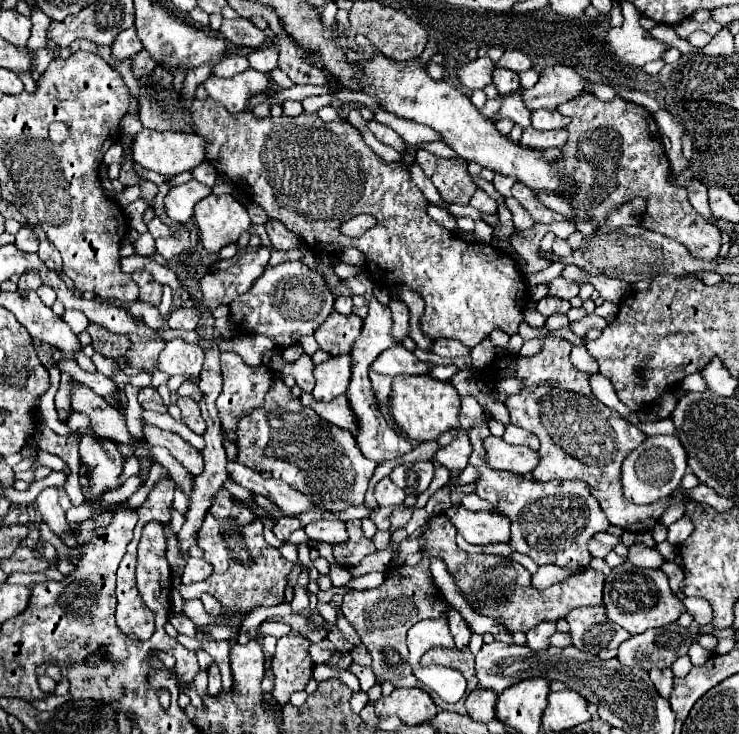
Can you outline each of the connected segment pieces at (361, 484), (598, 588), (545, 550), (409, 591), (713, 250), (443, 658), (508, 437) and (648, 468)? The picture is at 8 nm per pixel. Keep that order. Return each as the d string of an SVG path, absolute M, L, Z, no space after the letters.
M275 378L265 408L257 408L243 416L237 426L239 464L271 472L291 488L303 492L315 506L329 512L339 512L349 506L361 506L367 484L377 468L367 460L353 434L319 418L311 408L303 408L281 378Z
M447 516L431 518L429 526L431 528L423 534L423 538L427 540L427 546L429 546L429 554L445 560L449 572L457 578L457 586L461 588L463 596L479 614L495 618L499 624L503 624L511 632L527 632L529 628L535 628L543 620L565 618L565 614L573 608L601 604L605 576L589 566L583 572L567 576L565 580L553 584L547 590L537 590L531 586L529 572L521 564L507 560L503 556L463 552L455 544L457 532L455 532L455 526L451 526L451 522L447 520Z
M475 424L469 432L469 440L473 446L473 454L469 458L469 464L477 468L479 480L477 494L487 500L493 506L493 512L507 516L511 520L511 536L509 546L519 552L527 554L535 564L555 564L561 568L585 568L591 560L591 554L587 552L587 540L595 536L597 532L607 530L609 520L605 512L599 508L599 502L591 496L589 486L581 484L579 480L571 482L527 482L523 476L507 474L507 472L495 472L485 466L485 450L483 440L489 436L489 426Z
M423 556L423 562L415 568L411 566L399 566L399 568L391 568L387 574L385 574L385 582L375 588L375 590L351 590L343 596L343 604L341 604L341 612L345 614L345 618L349 620L349 624L355 628L355 632L359 634L361 642L365 644L365 648L369 650L369 654L373 656L373 672L375 672L375 678L377 678L377 684L383 684L383 682L391 682L395 688L408 687L408 688L421 688L425 690L439 706L439 710L449 710L449 712L455 712L455 714L467 714L465 710L465 698L461 698L459 702L455 704L445 704L435 692L428 690L427 686L423 686L417 678L413 678L411 674L411 666L407 662L395 666L395 668L387 668L381 660L381 648L383 646L393 646L395 650L401 652L403 658L409 656L409 650L407 650L407 644L405 644L405 636L407 636L407 630L419 622L419 620L425 620L425 618L439 618L443 616L445 612L445 606L439 598L439 592L433 584L433 578L431 578L431 572L429 572L429 558Z
M591 94L565 102L557 108L571 118L569 140L563 146L563 160L557 162L563 176L575 180L575 188L567 202L573 206L579 222L593 220L603 226L609 210L621 204L645 196L649 200L643 226L661 232L673 240L685 244L693 256L711 260L719 254L721 232L703 220L687 200L687 190L669 184L669 162L653 116L639 104L625 102L621 98L601 101Z
M435 647L427 650L421 658L421 666L429 664L443 664L459 670L467 678L467 690L475 690L479 680L475 676L475 656L469 650L457 648Z
M513 424L507 426L507 430L503 434L503 440L509 442L509 444L523 444L523 446L535 450L535 452L539 450L539 438L535 434L531 434L531 432L523 430L523 428L513 426Z
M647 436L639 448L635 448L621 466L621 484L623 484L623 494L627 500L635 502L635 504L651 504L653 500L661 500L671 496L679 486L681 486L681 478L687 472L687 454L679 442L677 436Z

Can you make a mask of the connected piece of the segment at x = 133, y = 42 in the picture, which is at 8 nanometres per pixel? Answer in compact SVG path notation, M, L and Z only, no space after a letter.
M135 26L127 28L125 32L121 32L115 42L111 44L111 52L117 60L125 60L125 58L131 58L135 56L137 52L143 50L143 44L141 40L137 38L137 32L135 32Z

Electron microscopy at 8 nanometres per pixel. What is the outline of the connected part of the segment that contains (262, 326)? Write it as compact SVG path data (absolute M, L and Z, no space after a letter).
M283 262L275 268L267 268L253 288L229 304L229 318L243 332L269 336L277 348L293 346L301 336L315 334L319 324L333 310L333 296L327 290L321 276L301 262Z

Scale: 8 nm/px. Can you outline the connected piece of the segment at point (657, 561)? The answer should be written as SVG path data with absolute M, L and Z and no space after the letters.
M637 542L629 548L627 560L639 568L661 568L661 564L665 562L665 558L655 548L645 546L643 542Z

